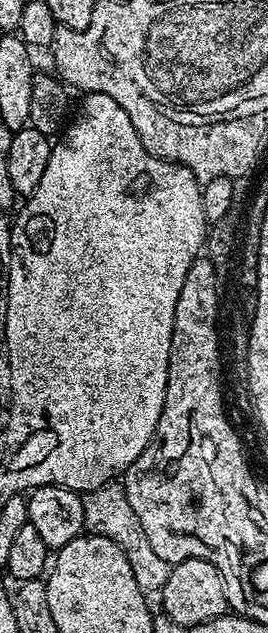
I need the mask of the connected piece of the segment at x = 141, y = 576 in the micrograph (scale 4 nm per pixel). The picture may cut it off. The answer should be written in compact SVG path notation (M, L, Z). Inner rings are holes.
M116 481L106 483L103 487L93 491L83 492L82 498L84 501L82 505L84 531L89 535L101 535L119 545L130 561L130 569L134 569L134 577L138 581L138 585L144 588L145 592L159 592L166 581L170 565L166 561L162 561L162 557L158 557L158 553L154 553L150 541L146 541L146 533L138 521L134 509L130 509L130 501L126 497L123 486Z

